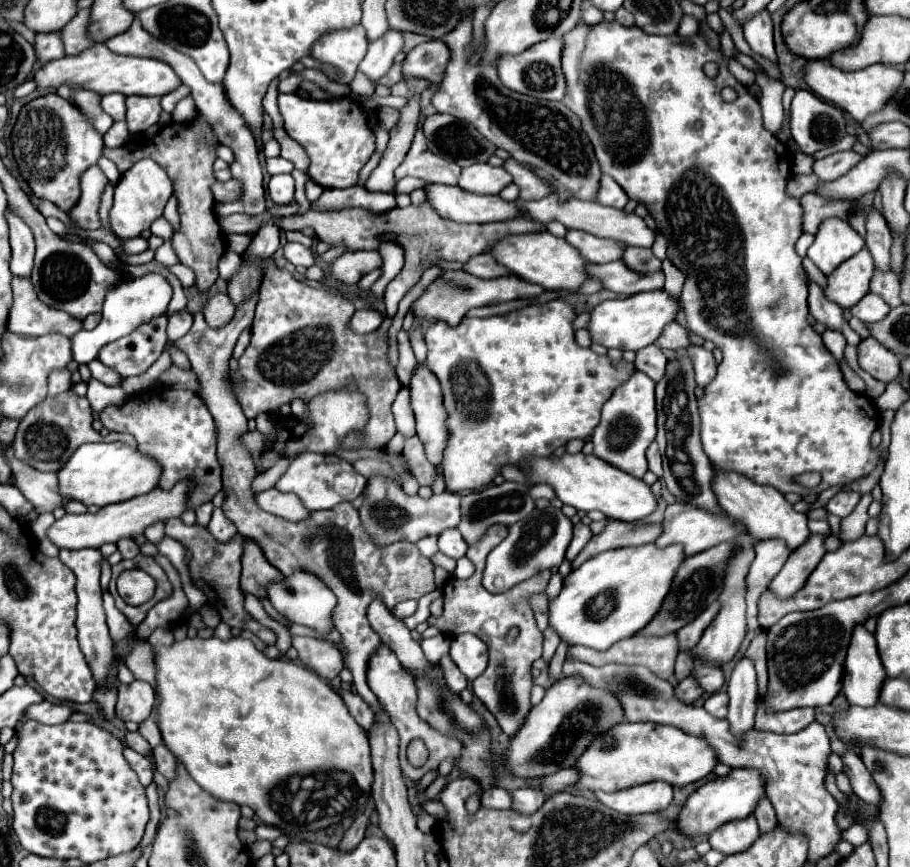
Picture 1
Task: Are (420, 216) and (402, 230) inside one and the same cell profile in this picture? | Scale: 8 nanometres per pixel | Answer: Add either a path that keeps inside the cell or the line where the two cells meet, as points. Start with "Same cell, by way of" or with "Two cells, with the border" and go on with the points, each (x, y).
Same cell, by way of (410, 221)

